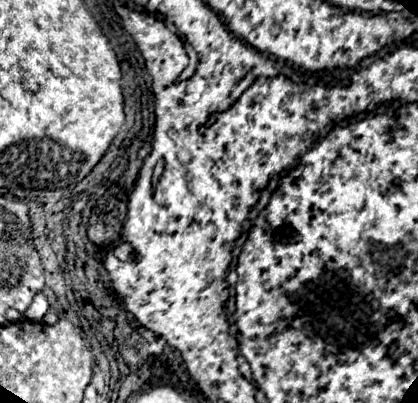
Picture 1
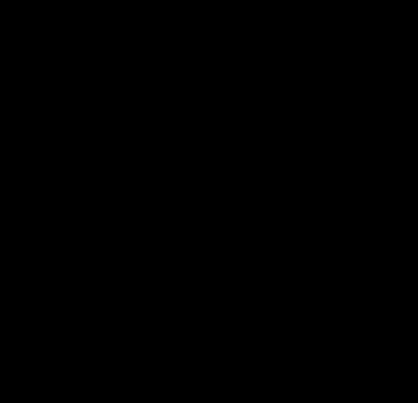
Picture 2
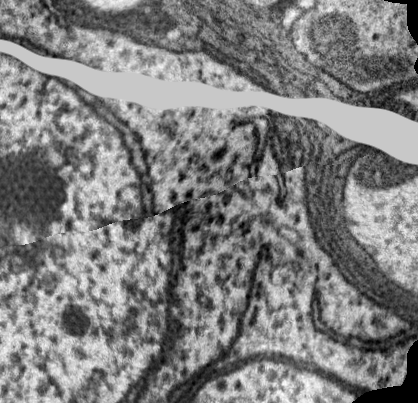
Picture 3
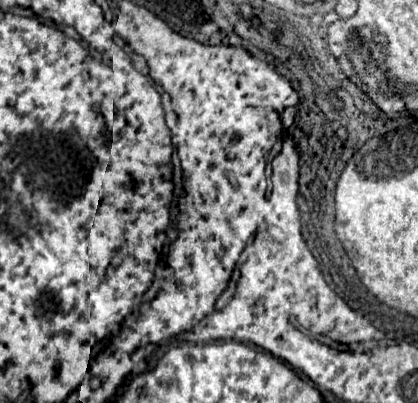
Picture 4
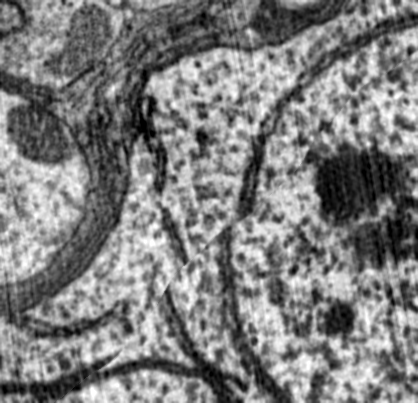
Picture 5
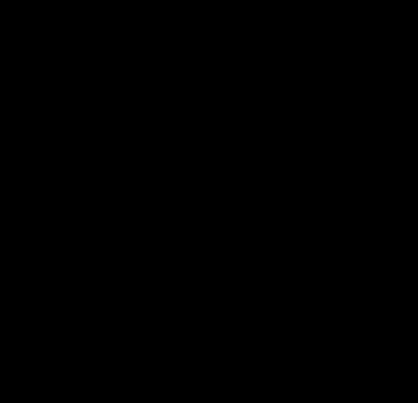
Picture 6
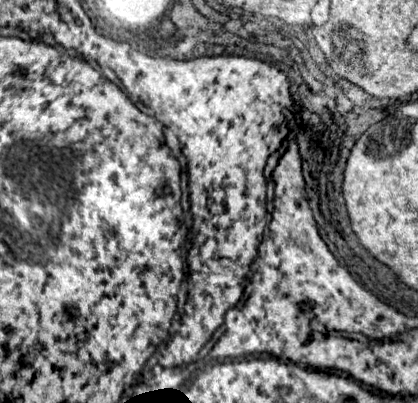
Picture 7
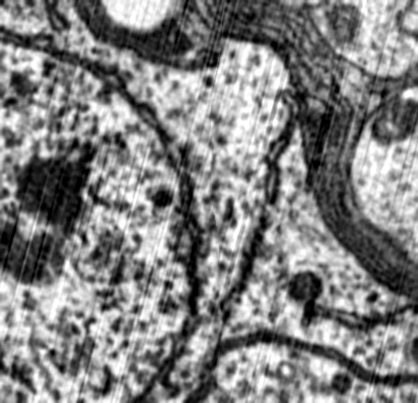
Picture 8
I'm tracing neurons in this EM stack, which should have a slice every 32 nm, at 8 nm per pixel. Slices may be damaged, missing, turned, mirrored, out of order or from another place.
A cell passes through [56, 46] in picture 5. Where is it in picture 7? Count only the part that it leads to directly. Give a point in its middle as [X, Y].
[365, 42]

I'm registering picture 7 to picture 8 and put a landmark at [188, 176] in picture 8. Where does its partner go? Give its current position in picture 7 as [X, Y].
[191, 165]

